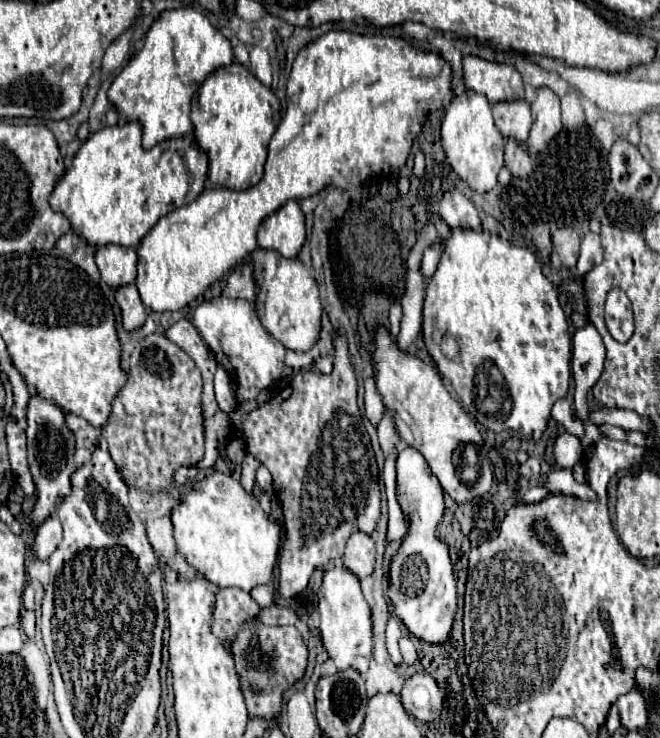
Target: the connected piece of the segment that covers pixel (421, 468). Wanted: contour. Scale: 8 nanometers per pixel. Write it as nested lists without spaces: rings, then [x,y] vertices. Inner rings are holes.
[[[412,447],[400,451],[396,473],[398,503],[408,519],[408,533],[390,563],[388,597],[394,605],[394,615],[414,637],[428,643],[444,643],[450,635],[456,611],[454,567],[446,543],[436,537],[436,527],[444,513],[444,493],[424,457]]]

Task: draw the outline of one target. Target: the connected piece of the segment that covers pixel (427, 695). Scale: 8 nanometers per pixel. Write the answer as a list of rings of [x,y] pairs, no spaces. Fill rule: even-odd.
[[[426,675],[408,677],[402,685],[400,699],[404,709],[418,721],[430,721],[430,713],[438,713],[442,707],[440,687]]]

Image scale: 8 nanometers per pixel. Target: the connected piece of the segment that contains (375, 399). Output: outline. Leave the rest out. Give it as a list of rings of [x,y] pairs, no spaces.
[[[366,375],[364,379],[364,387],[366,387],[366,417],[372,421],[372,425],[378,425],[378,421],[384,415],[384,407],[380,395],[374,389],[374,379],[370,375]]]

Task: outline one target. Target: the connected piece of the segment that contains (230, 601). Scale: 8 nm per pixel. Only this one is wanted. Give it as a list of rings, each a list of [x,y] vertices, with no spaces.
[[[236,587],[218,589],[212,613],[212,631],[224,645],[228,645],[240,625],[258,613],[260,605],[246,591]]]

